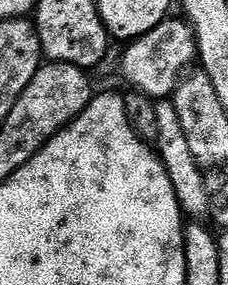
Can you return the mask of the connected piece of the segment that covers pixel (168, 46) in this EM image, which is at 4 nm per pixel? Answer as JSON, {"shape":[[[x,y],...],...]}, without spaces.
{"shape":[[[167,17],[152,32],[142,38],[135,38],[129,43],[126,55],[122,58],[122,74],[131,82],[133,89],[140,94],[147,94],[155,100],[166,100],[178,88],[182,69],[198,57],[198,42],[194,39],[194,29],[181,17]]]}

